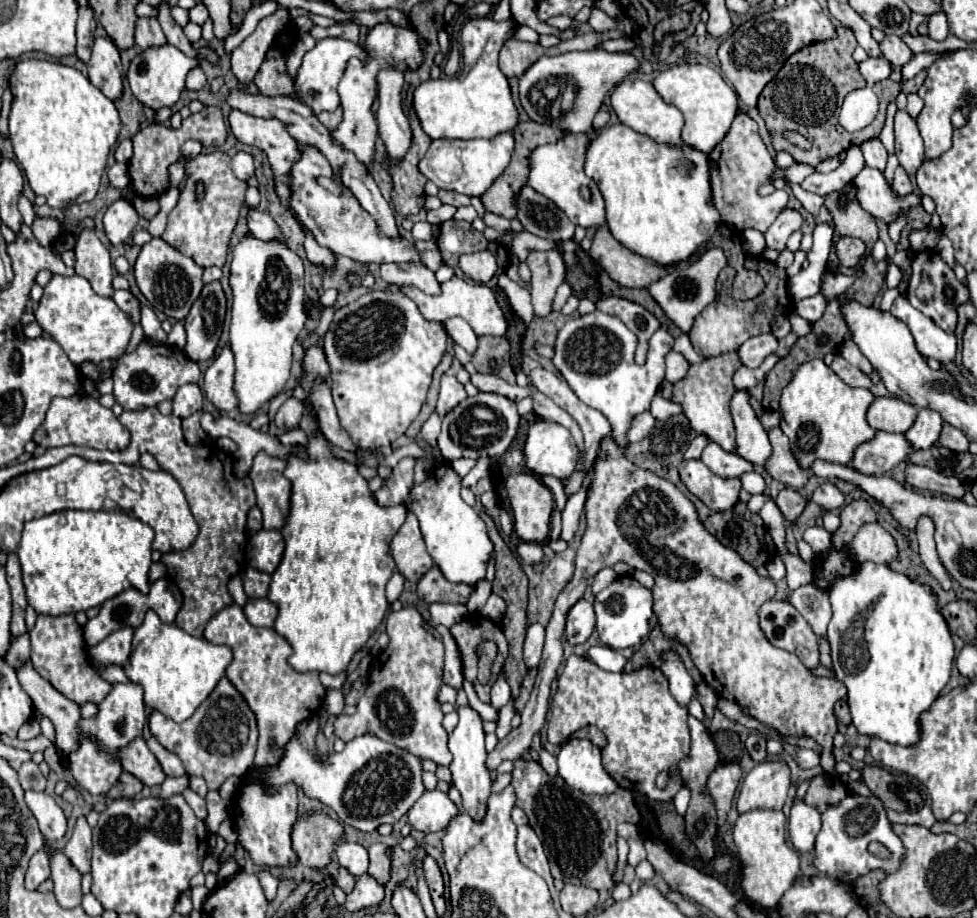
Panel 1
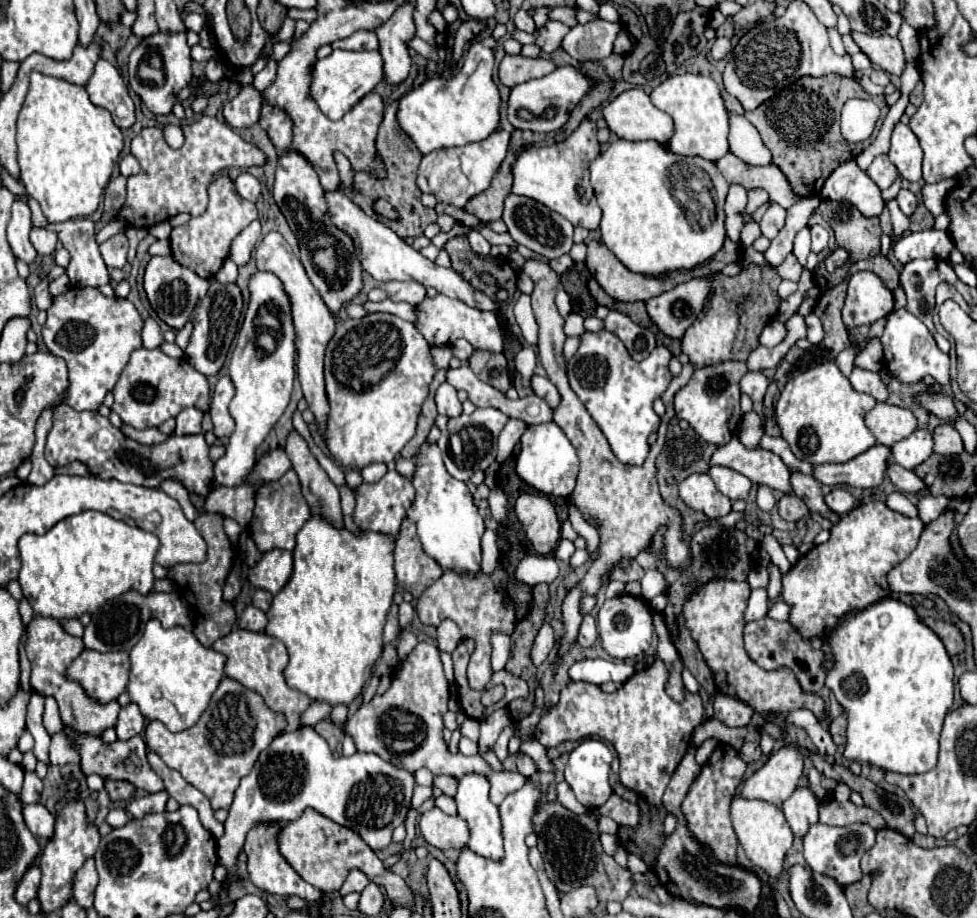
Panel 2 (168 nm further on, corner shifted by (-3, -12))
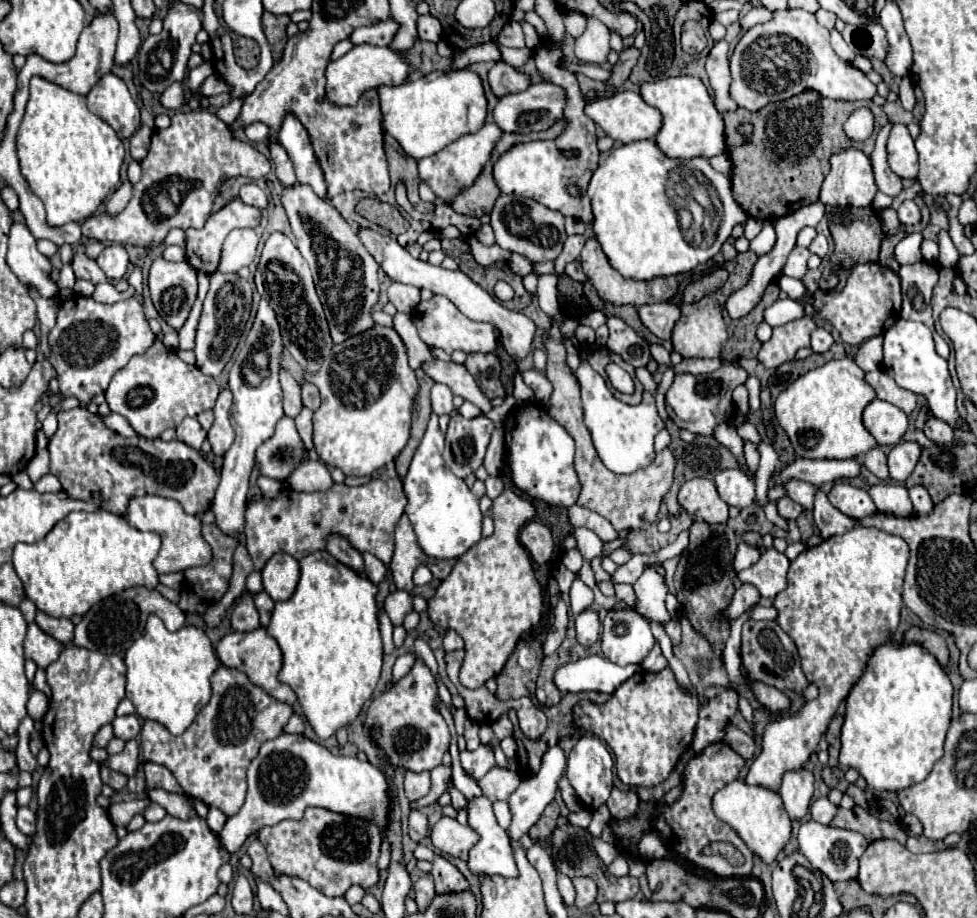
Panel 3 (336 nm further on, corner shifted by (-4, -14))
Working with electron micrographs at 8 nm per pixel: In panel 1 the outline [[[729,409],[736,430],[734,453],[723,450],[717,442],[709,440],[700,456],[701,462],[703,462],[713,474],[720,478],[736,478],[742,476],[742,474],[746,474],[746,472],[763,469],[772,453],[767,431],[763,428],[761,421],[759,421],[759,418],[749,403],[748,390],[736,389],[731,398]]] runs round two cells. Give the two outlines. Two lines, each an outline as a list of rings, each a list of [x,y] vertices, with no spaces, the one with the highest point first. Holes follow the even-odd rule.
[[[736,389],[729,409],[736,430],[734,453],[754,464],[756,469],[763,469],[771,456],[772,447],[767,431],[751,408],[748,390]]]
[[[709,440],[700,456],[701,462],[720,478],[736,478],[752,472],[754,464],[735,453],[727,452],[714,440]]]

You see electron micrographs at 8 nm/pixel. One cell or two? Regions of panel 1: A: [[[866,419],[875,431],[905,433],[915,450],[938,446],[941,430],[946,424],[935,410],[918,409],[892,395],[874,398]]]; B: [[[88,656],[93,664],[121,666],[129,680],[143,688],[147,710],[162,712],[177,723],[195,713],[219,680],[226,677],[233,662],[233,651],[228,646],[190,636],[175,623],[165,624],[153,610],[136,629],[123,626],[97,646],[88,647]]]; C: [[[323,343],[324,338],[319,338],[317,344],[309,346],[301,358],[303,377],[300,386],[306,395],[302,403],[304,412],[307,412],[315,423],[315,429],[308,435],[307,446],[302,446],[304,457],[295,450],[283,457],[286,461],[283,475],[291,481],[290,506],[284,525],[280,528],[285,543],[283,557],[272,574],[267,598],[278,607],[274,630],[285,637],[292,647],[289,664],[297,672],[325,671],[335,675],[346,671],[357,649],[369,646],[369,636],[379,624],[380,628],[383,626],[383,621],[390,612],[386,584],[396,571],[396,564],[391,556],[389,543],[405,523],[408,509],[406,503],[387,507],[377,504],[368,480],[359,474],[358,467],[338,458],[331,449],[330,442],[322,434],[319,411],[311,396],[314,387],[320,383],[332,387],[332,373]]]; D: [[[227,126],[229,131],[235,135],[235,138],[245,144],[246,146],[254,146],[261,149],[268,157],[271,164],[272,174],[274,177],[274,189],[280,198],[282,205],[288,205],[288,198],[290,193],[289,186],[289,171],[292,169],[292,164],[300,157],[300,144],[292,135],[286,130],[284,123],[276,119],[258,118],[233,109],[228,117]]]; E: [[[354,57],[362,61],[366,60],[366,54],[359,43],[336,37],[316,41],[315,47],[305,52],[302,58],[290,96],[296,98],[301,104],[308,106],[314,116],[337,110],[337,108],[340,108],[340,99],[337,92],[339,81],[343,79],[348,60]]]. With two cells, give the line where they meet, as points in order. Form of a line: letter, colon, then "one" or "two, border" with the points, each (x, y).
A: two, border (918, 409), (914, 421), (903, 432)
B: two, border (134, 629), (130, 653), (122, 667)
C: one
D: one
E: one

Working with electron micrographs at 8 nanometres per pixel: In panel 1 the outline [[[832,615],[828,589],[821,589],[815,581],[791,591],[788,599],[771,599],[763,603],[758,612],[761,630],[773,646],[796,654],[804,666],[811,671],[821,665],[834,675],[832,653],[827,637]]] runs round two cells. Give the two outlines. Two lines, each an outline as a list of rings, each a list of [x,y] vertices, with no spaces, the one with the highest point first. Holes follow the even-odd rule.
[[[815,581],[790,593],[789,602],[797,608],[814,630],[819,643],[820,665],[834,675],[834,664],[827,637],[828,625],[833,611],[828,589],[821,589]]]
[[[789,599],[763,603],[758,618],[761,630],[773,646],[796,654],[811,671],[820,665],[817,636]]]

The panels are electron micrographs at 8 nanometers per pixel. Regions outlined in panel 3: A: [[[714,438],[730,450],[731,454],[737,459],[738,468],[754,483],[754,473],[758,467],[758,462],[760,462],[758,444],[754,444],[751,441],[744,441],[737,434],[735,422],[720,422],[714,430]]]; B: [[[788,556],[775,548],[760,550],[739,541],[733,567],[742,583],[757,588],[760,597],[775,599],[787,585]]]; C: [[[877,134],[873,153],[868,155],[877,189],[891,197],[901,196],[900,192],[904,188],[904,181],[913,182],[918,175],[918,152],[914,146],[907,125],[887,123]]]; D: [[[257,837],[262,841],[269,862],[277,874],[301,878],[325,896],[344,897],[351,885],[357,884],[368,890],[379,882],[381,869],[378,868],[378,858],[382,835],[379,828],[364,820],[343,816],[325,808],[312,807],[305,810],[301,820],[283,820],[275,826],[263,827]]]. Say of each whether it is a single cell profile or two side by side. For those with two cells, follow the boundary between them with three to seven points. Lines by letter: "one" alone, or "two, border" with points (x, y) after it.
A: two, border (744, 441), (743, 457), (746, 465), (753, 473)
B: two, border (762, 550), (760, 557), (754, 563), (738, 571)
C: two, border (892, 124), (886, 142), (887, 160), (890, 169), (903, 181)
D: one

